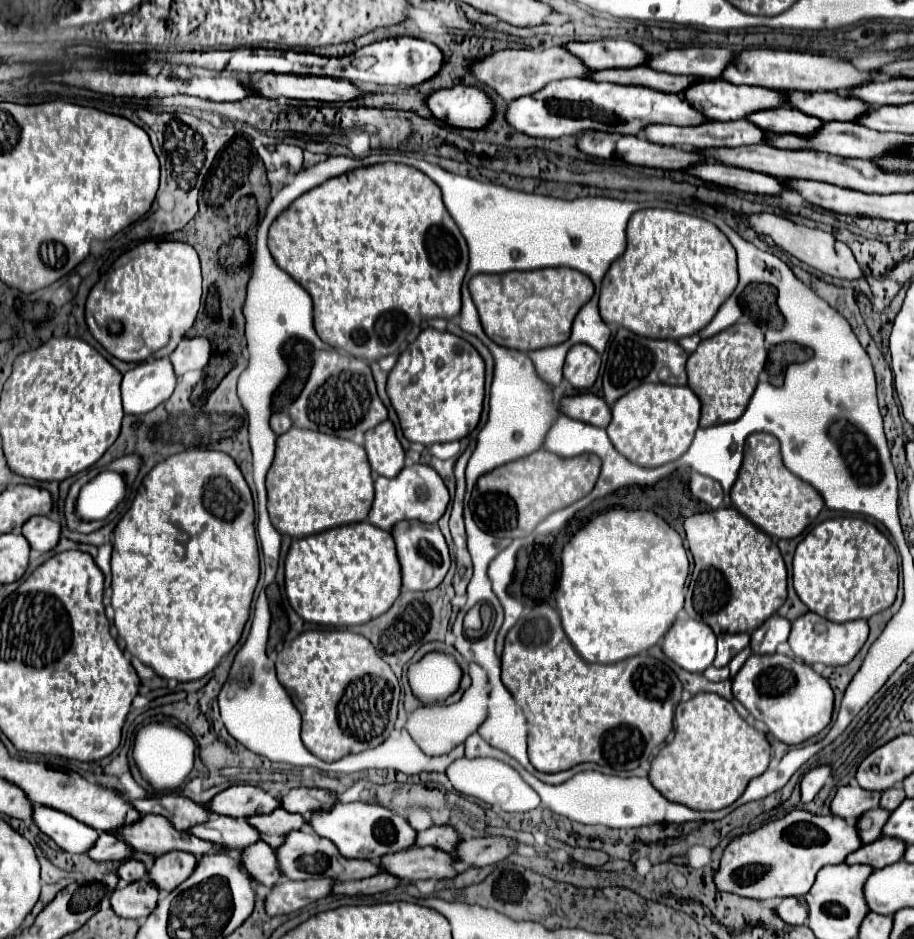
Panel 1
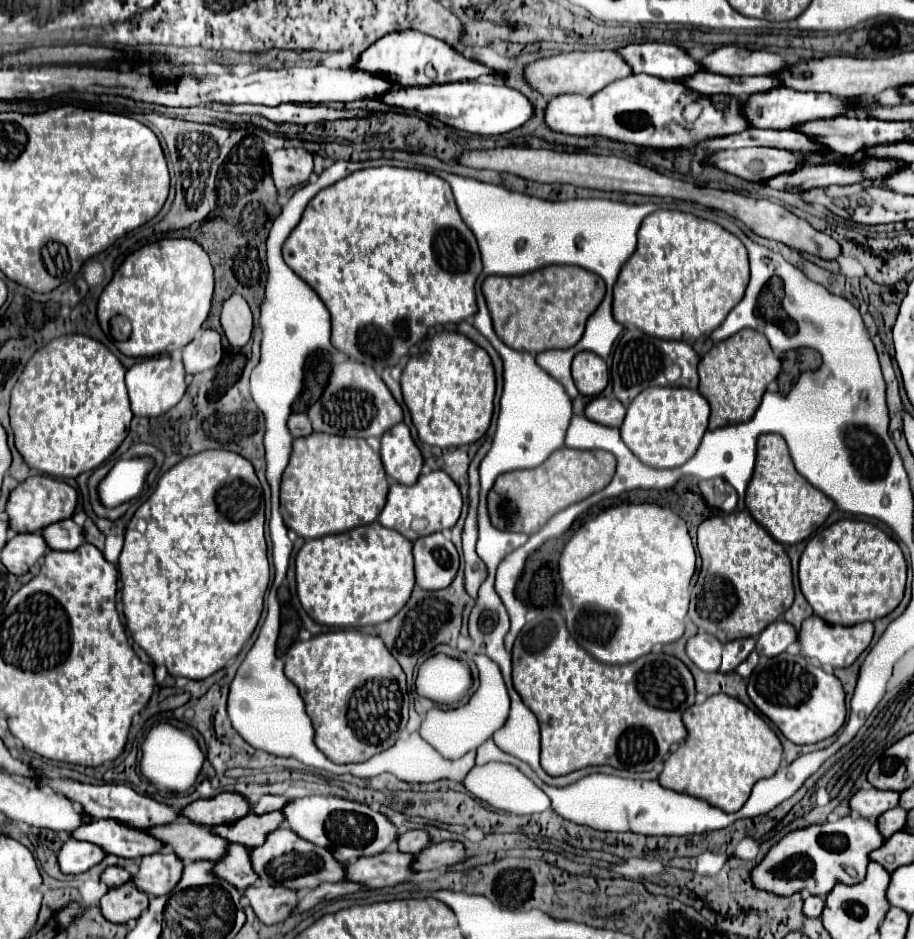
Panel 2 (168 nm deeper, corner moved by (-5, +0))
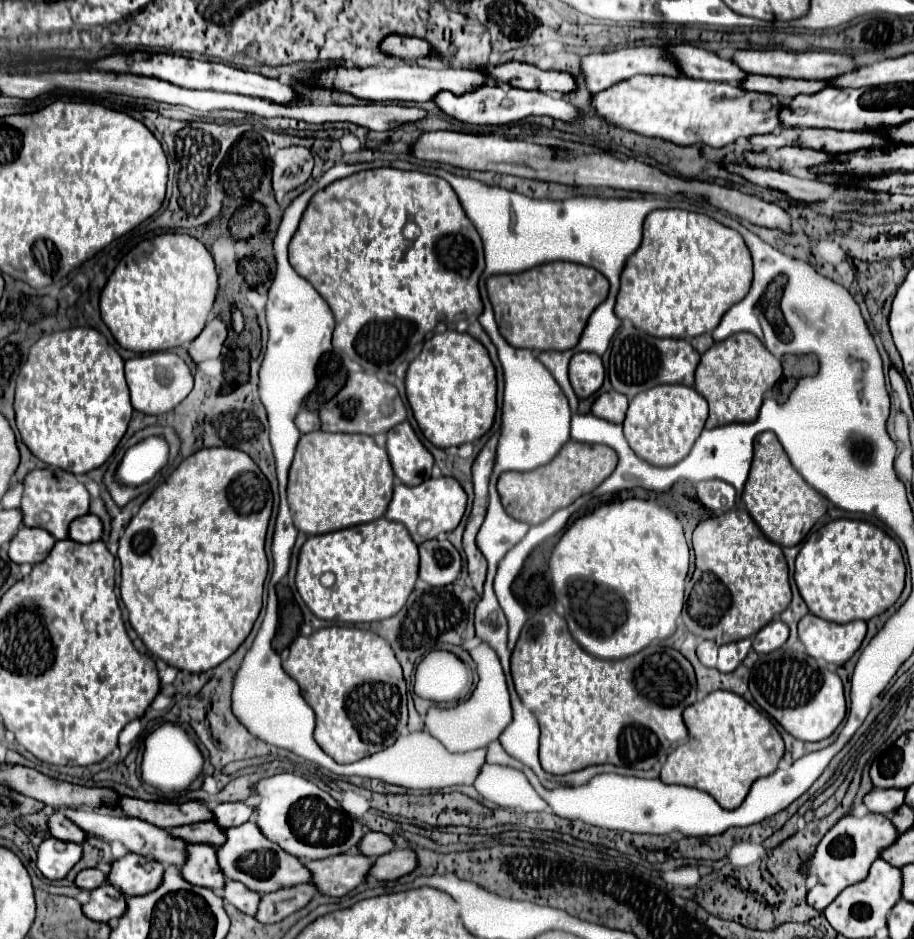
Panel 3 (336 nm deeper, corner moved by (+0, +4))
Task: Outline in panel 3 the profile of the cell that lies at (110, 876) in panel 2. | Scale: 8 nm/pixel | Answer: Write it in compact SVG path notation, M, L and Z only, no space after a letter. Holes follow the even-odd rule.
M99 868L83 870L83 872L79 872L79 876L75 878L75 884L77 884L79 888L85 888L85 890L95 890L95 888L99 888L103 882L107 882L107 874L101 872Z

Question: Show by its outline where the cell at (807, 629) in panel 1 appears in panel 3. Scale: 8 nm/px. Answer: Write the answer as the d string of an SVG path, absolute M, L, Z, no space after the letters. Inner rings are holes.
M807 614L799 622L799 640L805 644L807 654L837 666L845 664L859 650L865 634L867 624L863 620L837 624Z

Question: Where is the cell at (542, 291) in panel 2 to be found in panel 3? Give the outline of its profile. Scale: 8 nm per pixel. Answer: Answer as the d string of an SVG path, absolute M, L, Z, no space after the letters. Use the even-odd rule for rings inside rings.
M549 262L521 274L497 274L485 282L501 336L515 348L569 350L579 342L591 312L607 298L609 284L595 270L575 262Z

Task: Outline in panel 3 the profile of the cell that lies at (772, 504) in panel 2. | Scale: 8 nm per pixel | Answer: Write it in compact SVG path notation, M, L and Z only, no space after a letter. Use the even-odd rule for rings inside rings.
M761 432L755 438L755 456L749 478L745 482L745 490L741 500L745 502L751 518L763 530L763 534L779 544L779 546L795 546L799 544L813 524L827 512L829 500L813 490L799 472L789 462L781 442L773 432Z

